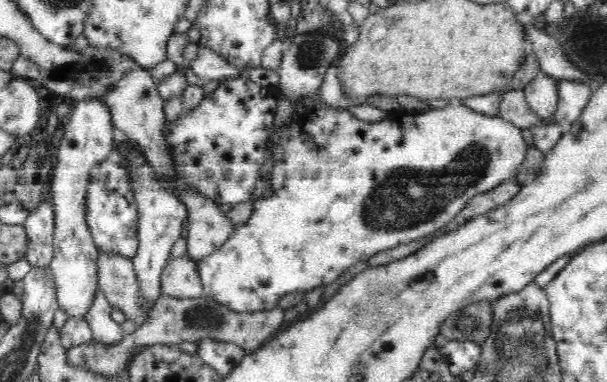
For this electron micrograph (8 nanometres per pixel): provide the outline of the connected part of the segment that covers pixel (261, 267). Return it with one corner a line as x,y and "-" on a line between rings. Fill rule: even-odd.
319,96
305,108
298,106
283,132
275,127
271,139
270,145
272,145
271,148
273,148
275,156
275,166
270,177
273,194
270,197
254,201
250,219
237,227
228,241
225,241
225,244
217,252
207,255
201,262
197,263
199,278
206,297
217,304
226,306
228,310
238,313
238,315
257,315
260,312
272,312
273,309
278,308
280,300
288,295
293,293
305,295
310,291
316,291
316,289
330,287
356,263
374,257
377,253
400,248
404,243
410,243
410,241
416,241
420,237
428,237
428,235
436,233
436,231
454,221
460,215
460,211
466,207
466,203
470,203
474,197
485,195
488,191
496,189
500,183
513,181
520,164
525,160
527,152
521,128
502,117
495,118
484,115
484,113
475,112
462,104
458,107
448,105
445,108
422,111
398,122
387,117
379,122
363,122
343,109
327,107
320,101
-
298,115
302,119
301,124
296,123
295,118

